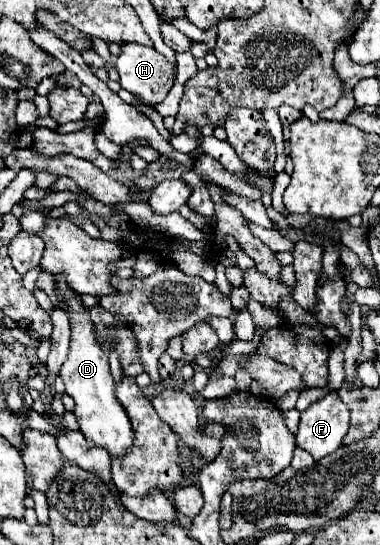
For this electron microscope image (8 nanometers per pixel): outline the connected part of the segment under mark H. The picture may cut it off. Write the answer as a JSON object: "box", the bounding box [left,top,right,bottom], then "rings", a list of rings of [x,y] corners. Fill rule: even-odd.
{"box":[116,44,176,106],"rings":[[[124,44],[116,68],[122,88],[136,94],[146,106],[162,102],[176,78],[170,64],[154,48],[142,44]]]}

